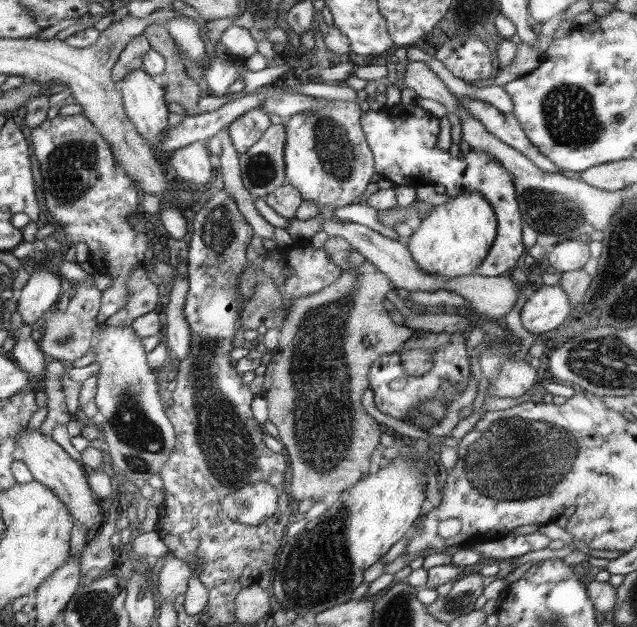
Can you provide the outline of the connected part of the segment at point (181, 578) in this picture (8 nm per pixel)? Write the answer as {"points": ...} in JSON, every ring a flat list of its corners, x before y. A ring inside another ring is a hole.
{"points":[[169,553,164,556,163,567,158,573,153,574,153,579,158,584,163,601,173,601,178,595,186,592,191,575,190,565]]}

